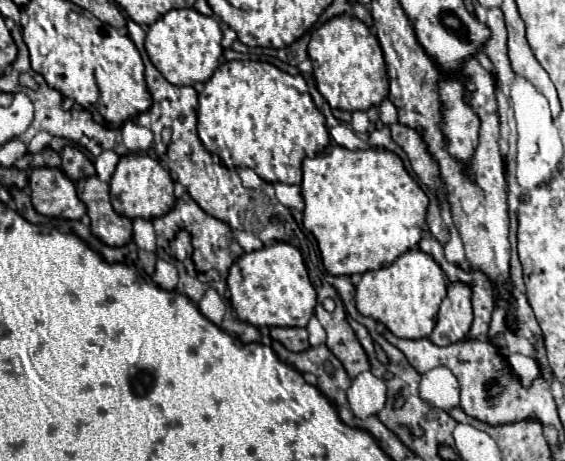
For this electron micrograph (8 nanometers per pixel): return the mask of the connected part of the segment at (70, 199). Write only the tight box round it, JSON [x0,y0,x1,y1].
[29,167,87,219]

